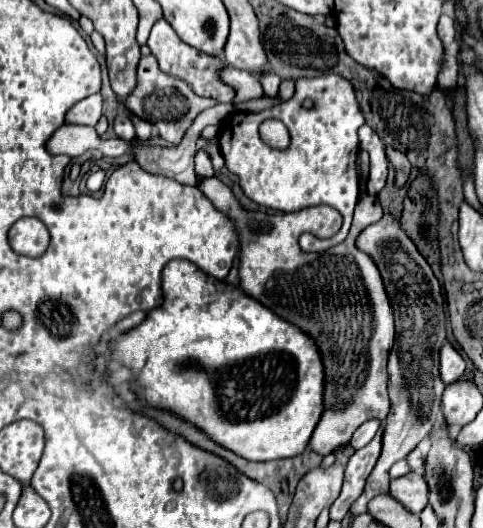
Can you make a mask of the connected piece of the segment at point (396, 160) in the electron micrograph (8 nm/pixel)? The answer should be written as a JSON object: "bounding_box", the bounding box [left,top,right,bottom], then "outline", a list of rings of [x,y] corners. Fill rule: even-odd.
{"bounding_box":[385,145,411,185],"outline":[[[385,145],[385,153],[387,153],[387,159],[389,159],[389,163],[399,171],[397,173],[397,185],[405,185],[407,183],[407,175],[409,175],[409,169],[411,169],[411,163],[409,163],[409,159],[405,157],[405,153],[401,153],[401,151],[395,151],[395,149],[391,149],[389,145]]]}

